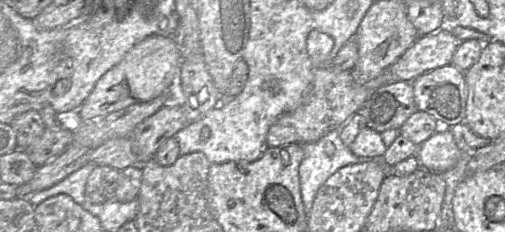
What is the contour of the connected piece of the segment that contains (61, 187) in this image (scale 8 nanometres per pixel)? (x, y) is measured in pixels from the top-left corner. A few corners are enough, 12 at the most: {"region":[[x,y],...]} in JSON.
{"region":[[87,164],[52,187],[30,197],[37,206],[49,197],[69,195],[86,201],[86,181],[95,164]]}

